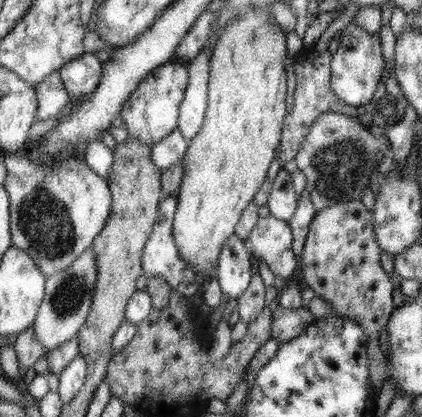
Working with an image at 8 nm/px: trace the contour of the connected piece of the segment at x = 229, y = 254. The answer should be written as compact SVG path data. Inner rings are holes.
M236 233L221 250L215 270L221 291L228 300L237 299L248 288L253 267L245 240L237 237Z

